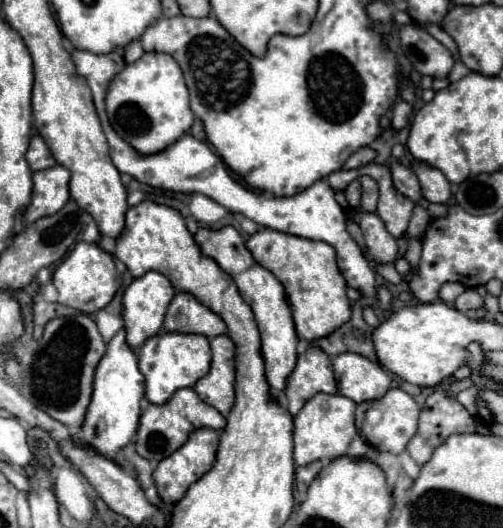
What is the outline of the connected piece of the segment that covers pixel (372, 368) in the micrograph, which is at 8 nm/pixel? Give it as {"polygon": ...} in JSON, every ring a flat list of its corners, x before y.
{"polygon":[[358,353,338,355,334,359,334,377,338,393,350,397,354,403,380,399,390,389,384,369]]}

